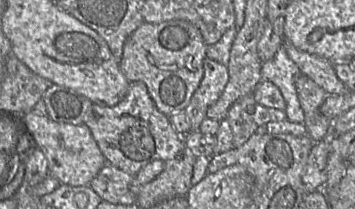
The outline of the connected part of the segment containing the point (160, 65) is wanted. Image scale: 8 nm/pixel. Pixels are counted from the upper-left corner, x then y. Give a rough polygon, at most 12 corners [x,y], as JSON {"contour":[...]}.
{"contour":[[144,21],[119,68],[157,109],[185,110],[206,48],[187,21]]}

